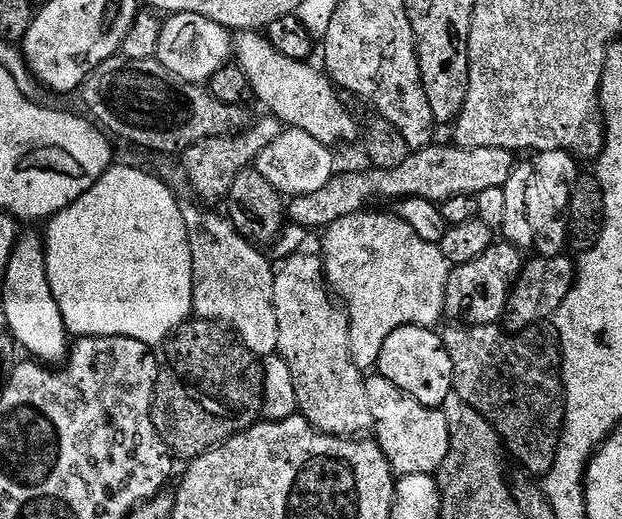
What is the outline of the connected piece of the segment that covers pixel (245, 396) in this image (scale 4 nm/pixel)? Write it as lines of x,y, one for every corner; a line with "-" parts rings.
191,319
184,322
172,334
174,350
170,362
158,371
158,383
154,391
154,426
166,448
175,458
193,459
217,445
223,445
229,437
235,437
255,424
262,415
264,399
264,371
259,358
255,357
227,326
217,321

